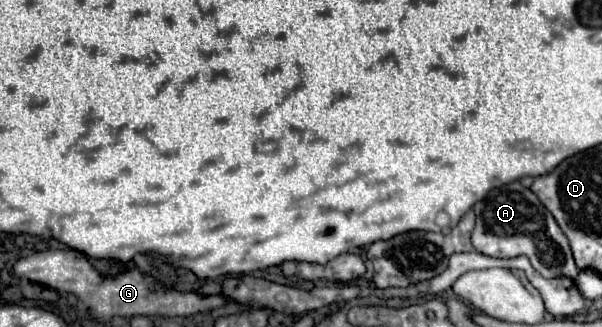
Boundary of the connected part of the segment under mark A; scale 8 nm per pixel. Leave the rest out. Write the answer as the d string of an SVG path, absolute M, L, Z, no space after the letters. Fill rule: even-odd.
M510 182L498 190L492 190L482 202L474 206L476 228L472 232L472 244L480 254L492 258L514 258L526 254L532 266L546 278L556 276L578 276L578 266L574 264L568 238L552 218L552 214L544 208L544 204L536 198L536 194L524 188L520 182Z

